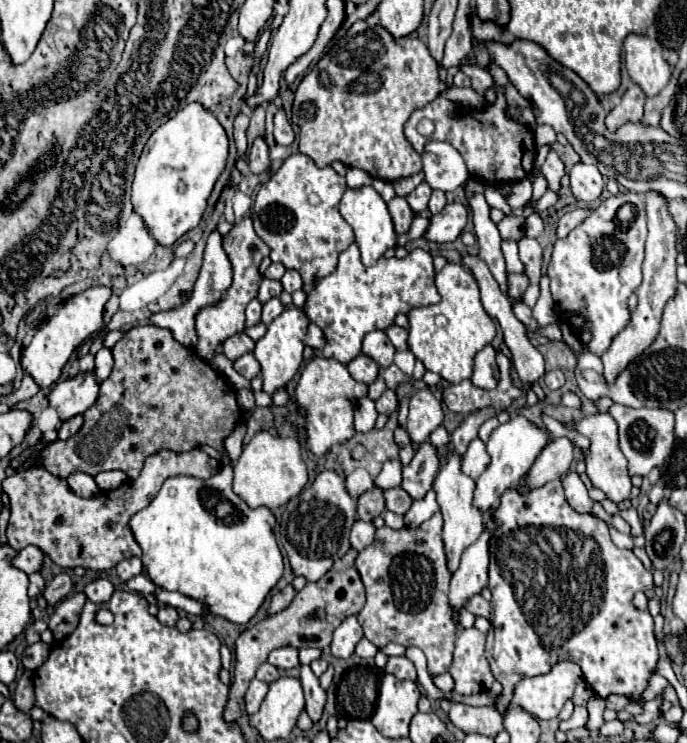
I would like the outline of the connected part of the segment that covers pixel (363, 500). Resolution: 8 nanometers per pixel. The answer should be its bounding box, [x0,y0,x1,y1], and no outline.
[358,487,384,521]

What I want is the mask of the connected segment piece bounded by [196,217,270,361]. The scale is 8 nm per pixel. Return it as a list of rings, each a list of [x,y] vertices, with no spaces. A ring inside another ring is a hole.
[[[244,217],[224,237],[224,251],[226,251],[226,255],[228,255],[228,259],[232,263],[232,269],[234,269],[232,287],[220,299],[218,305],[206,307],[196,315],[196,331],[198,331],[198,349],[196,349],[196,353],[204,361],[210,361],[214,357],[214,353],[216,353],[216,347],[222,345],[228,337],[244,331],[244,327],[246,327],[244,325],[244,321],[246,321],[244,319],[244,309],[258,295],[258,287],[260,287],[260,281],[262,281],[262,277],[258,273],[258,267],[260,267],[260,261],[270,253],[270,247],[256,235],[256,231],[252,227],[252,219]]]

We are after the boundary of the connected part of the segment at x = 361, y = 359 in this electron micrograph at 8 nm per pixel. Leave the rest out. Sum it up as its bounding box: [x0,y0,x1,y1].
[348,355,378,383]

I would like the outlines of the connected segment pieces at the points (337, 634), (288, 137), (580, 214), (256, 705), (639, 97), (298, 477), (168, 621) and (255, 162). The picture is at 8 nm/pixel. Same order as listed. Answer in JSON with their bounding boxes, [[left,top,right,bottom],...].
[[332,617,362,659],[274,109,294,145],[556,209,588,239],[244,679,268,715],[606,85,646,131],[234,431,306,511],[156,605,178,627],[250,137,270,175]]

